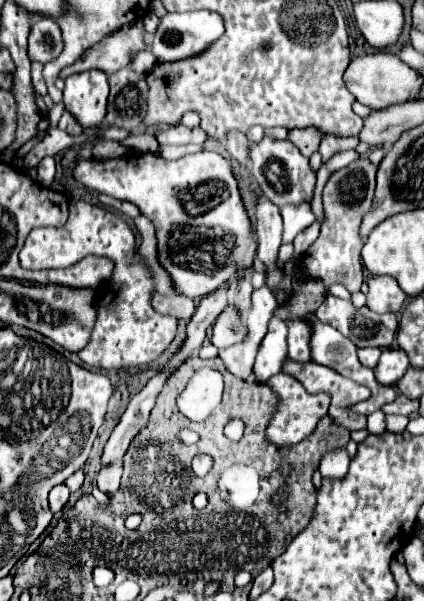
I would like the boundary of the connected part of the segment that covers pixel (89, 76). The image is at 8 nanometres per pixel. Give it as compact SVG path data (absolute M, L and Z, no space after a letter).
M85 70L65 80L63 104L83 128L97 128L103 122L107 96L107 74L101 70Z

